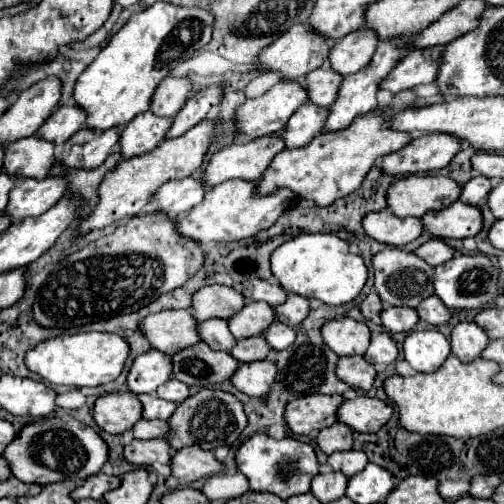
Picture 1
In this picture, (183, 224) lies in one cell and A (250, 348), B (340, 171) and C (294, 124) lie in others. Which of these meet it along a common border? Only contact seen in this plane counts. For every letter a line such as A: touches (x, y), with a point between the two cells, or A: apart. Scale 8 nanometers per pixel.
A: apart
B: touches (272, 193)
C: apart

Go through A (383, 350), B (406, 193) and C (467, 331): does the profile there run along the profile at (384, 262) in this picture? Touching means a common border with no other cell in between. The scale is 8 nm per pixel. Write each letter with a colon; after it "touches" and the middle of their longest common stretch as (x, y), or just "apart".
A: apart
B: apart
C: apart

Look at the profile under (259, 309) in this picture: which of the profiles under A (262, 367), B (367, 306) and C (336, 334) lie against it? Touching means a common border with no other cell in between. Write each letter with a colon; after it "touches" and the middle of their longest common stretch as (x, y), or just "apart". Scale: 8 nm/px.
A: apart
B: apart
C: apart

